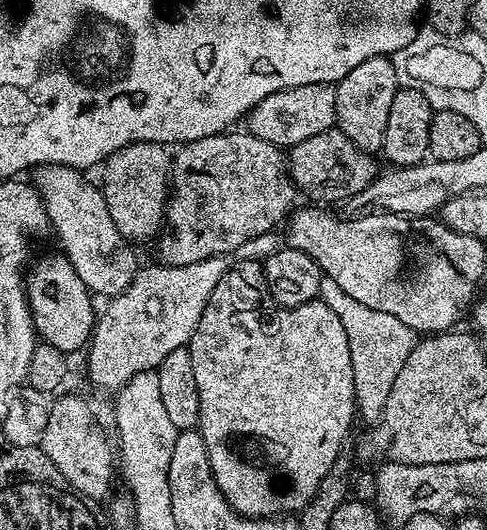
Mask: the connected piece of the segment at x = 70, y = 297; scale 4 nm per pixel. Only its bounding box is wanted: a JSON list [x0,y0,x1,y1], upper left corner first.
[26,255,96,353]

